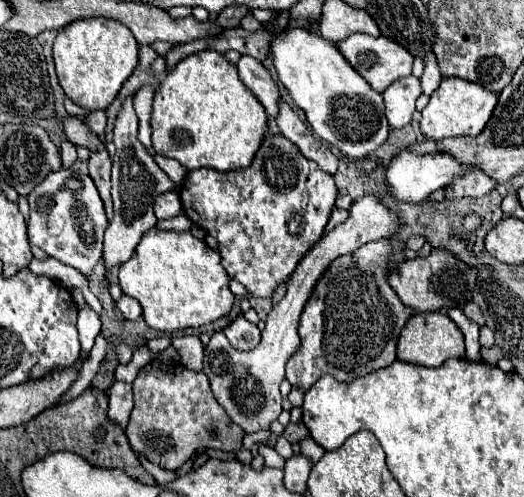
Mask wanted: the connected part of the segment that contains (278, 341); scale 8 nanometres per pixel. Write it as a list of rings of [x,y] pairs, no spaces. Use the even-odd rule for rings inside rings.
[[[367,195],[351,205],[349,219],[341,225],[337,225],[333,231],[321,237],[319,243],[311,247],[311,251],[299,261],[295,273],[287,281],[287,293],[285,297],[273,305],[273,309],[267,315],[267,327],[263,331],[261,343],[251,351],[239,351],[233,349],[227,341],[223,331],[217,331],[211,335],[211,341],[205,347],[205,359],[203,359],[203,373],[209,377],[211,389],[219,405],[227,411],[233,423],[243,427],[245,433],[255,433],[261,429],[269,429],[271,421],[279,417],[281,409],[281,393],[279,383],[285,379],[285,363],[291,355],[299,349],[299,315],[311,297],[317,281],[325,273],[331,261],[335,261],[341,255],[347,255],[355,251],[357,247],[379,241],[383,237],[389,237],[397,231],[397,217],[377,201],[375,195]]]

